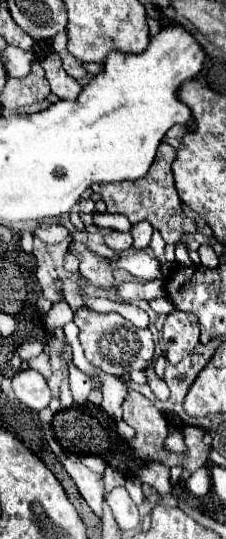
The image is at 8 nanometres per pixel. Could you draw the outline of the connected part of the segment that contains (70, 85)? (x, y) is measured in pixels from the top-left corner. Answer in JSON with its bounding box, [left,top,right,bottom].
[42,52,82,100]

